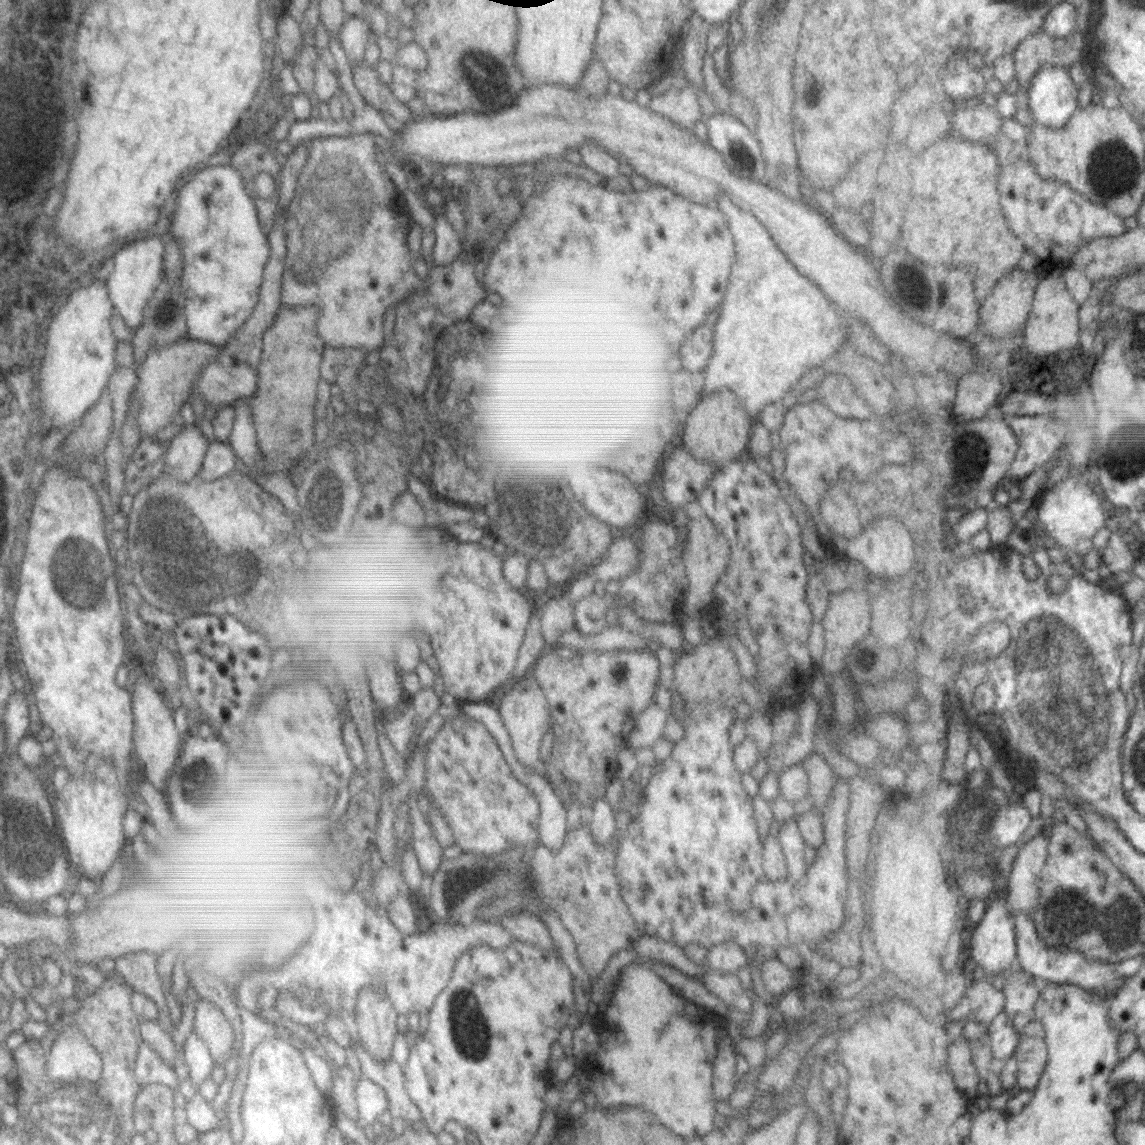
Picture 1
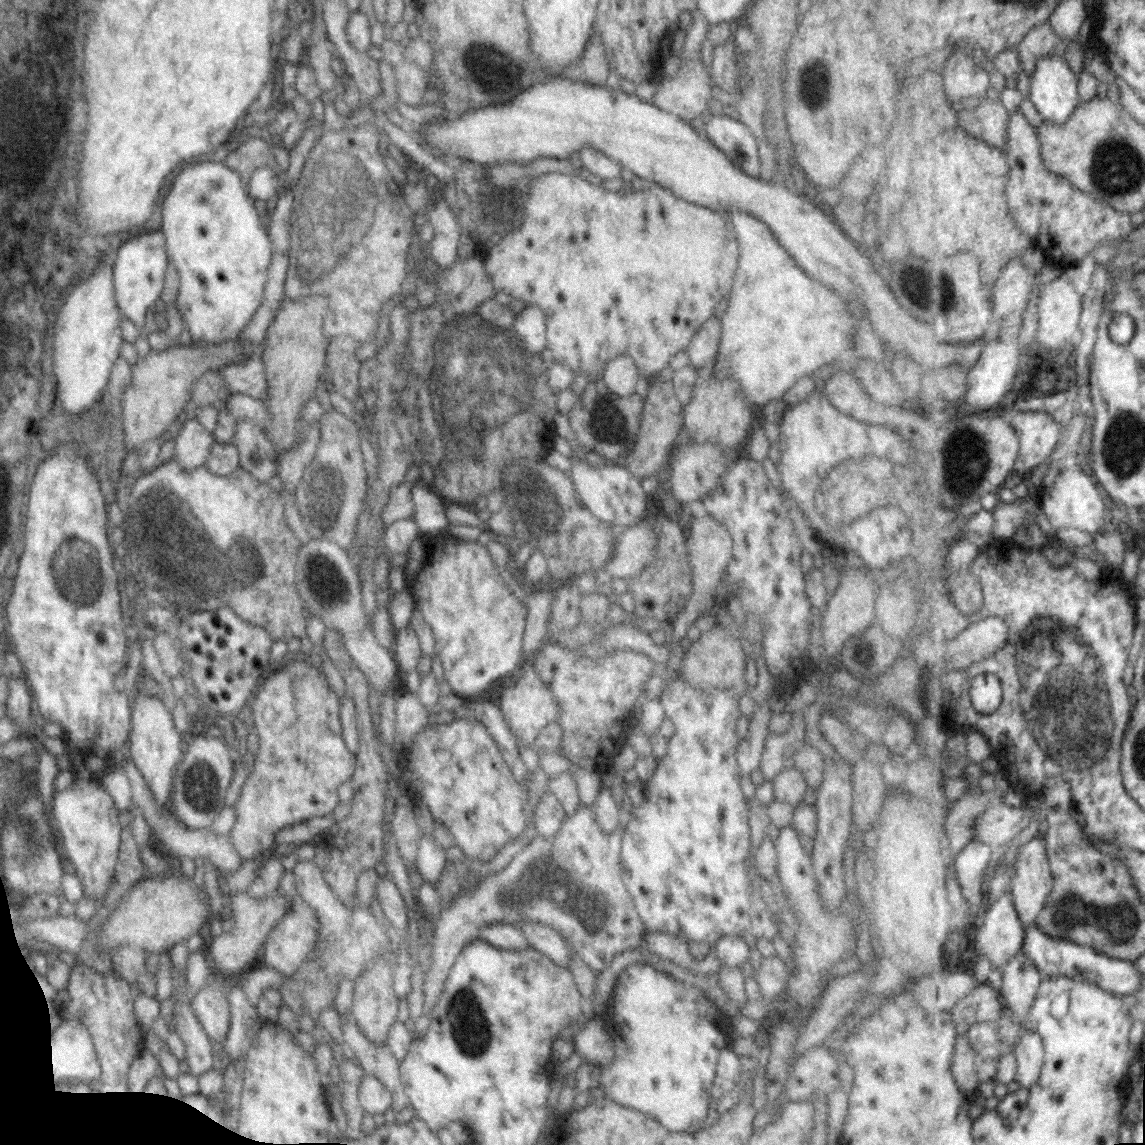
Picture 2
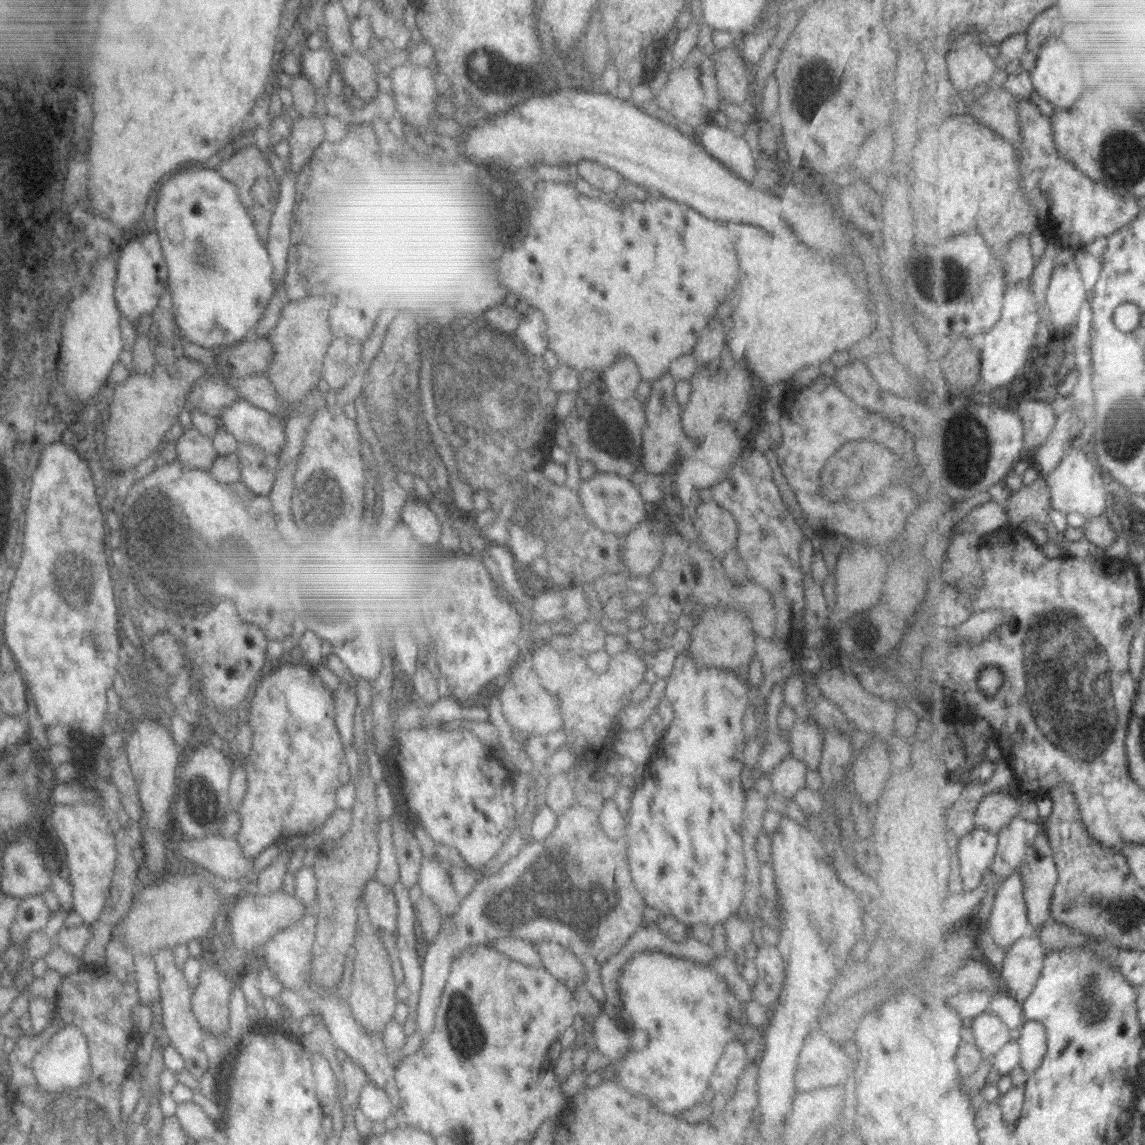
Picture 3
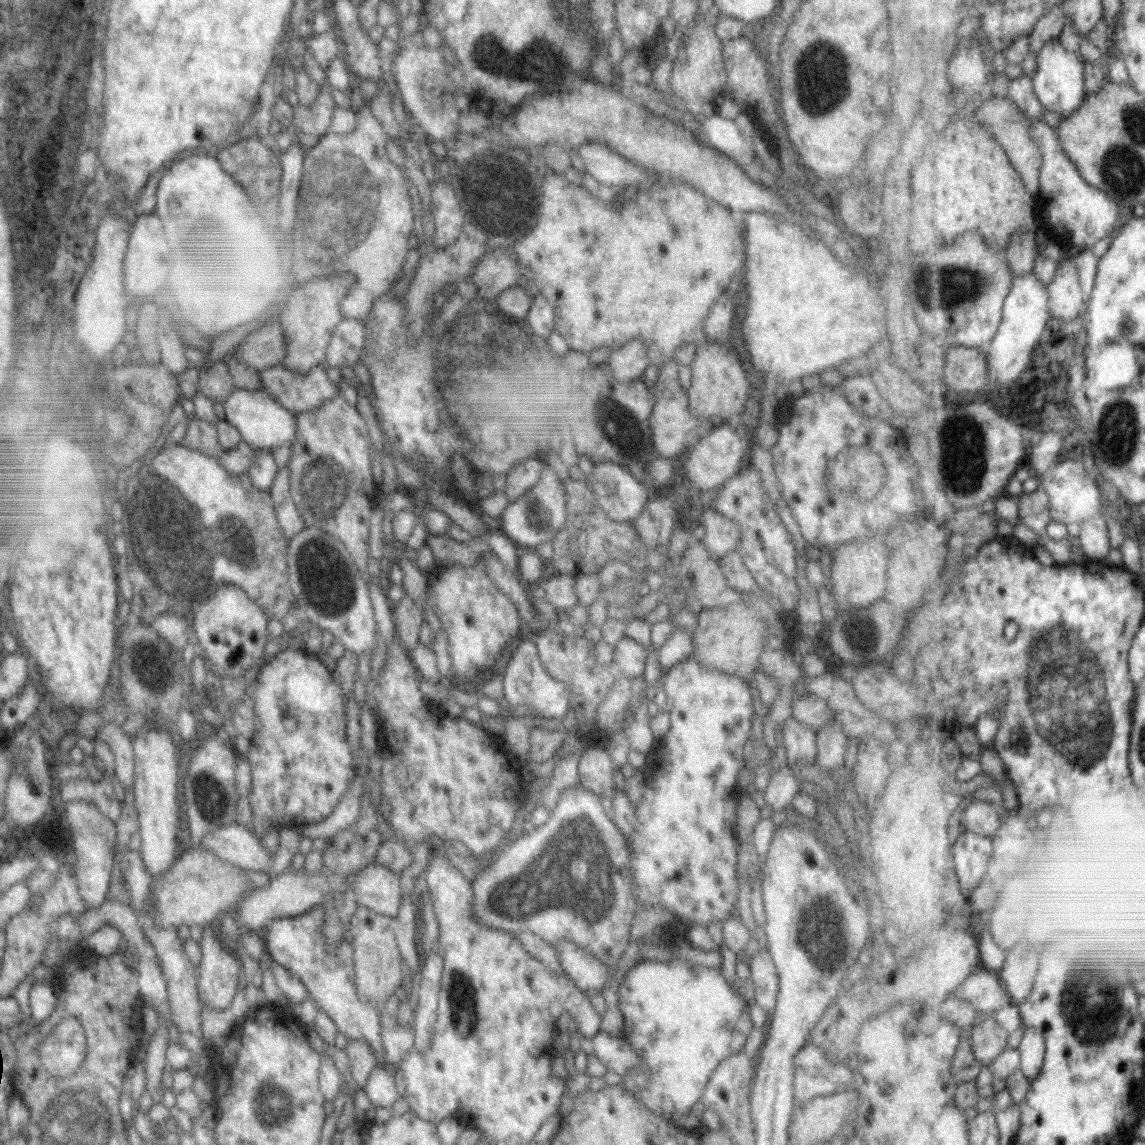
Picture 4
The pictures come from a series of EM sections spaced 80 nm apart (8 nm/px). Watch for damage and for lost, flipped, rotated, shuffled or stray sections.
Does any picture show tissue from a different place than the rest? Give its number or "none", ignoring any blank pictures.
none

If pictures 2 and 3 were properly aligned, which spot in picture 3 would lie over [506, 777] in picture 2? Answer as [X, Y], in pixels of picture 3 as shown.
[503, 787]

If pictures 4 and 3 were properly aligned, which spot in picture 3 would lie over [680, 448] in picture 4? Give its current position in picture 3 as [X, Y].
[677, 458]

